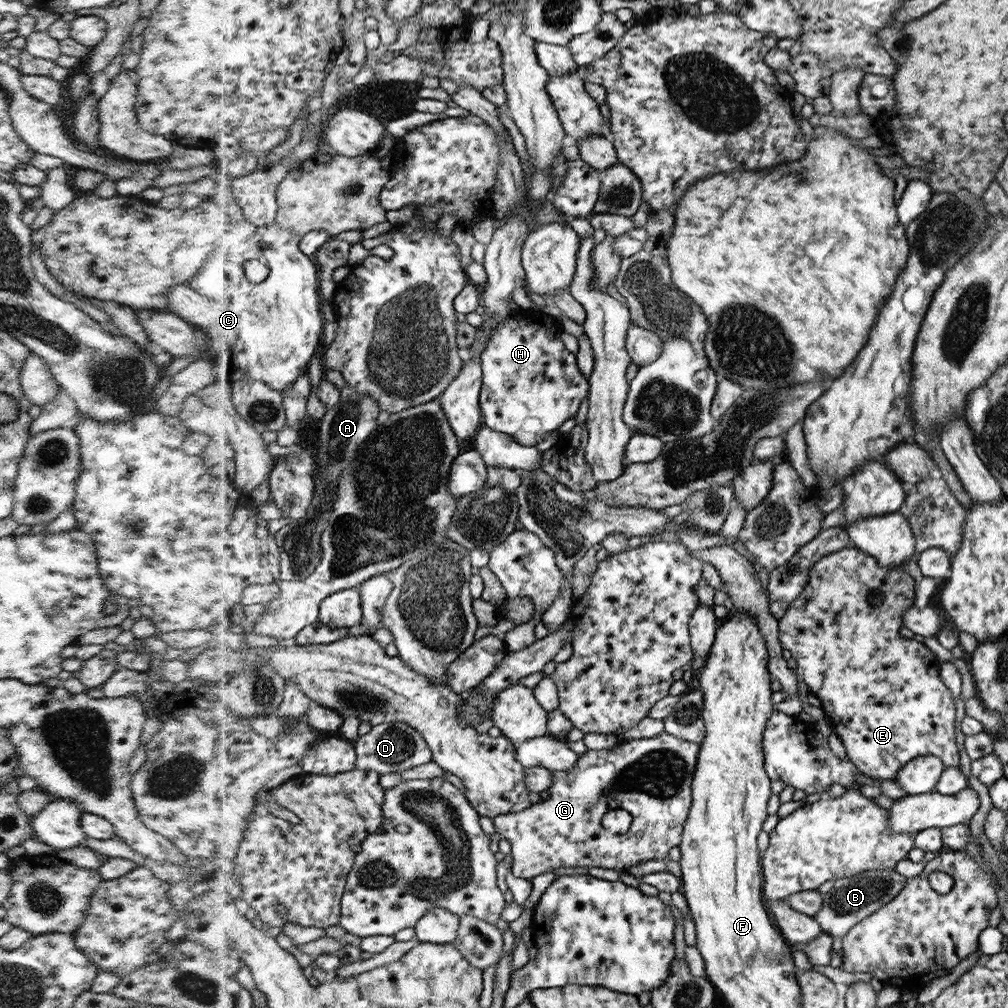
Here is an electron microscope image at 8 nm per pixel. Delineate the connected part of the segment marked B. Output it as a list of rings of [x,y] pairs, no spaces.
[[[895,868],[886,870],[867,870],[860,874],[840,878],[829,892],[822,893],[823,905],[814,918],[821,921],[822,930],[833,938],[843,938],[849,930],[870,916],[870,913],[889,903],[902,892],[907,878],[900,875]]]

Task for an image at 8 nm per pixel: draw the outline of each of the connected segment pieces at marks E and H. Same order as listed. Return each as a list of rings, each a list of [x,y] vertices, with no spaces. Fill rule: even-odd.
[[[848,546],[842,550],[832,552],[832,554],[820,559],[807,572],[809,581],[798,595],[798,598],[792,602],[792,606],[787,613],[779,619],[779,642],[782,649],[790,650],[791,657],[796,660],[796,674],[806,683],[809,690],[812,691],[821,702],[821,708],[826,714],[828,723],[833,731],[842,739],[846,748],[846,754],[852,761],[859,772],[863,775],[871,777],[872,780],[888,781],[896,779],[898,772],[906,763],[912,762],[921,756],[936,755],[939,756],[946,767],[959,768],[960,756],[958,756],[958,748],[956,748],[956,732],[954,732],[954,722],[956,722],[956,708],[954,708],[954,700],[950,690],[942,684],[941,676],[936,672],[936,656],[920,642],[912,642],[908,638],[902,638],[898,634],[902,624],[903,614],[908,607],[913,605],[915,599],[914,579],[910,574],[900,567],[896,569],[884,569],[878,565],[878,561],[870,554],[862,552],[860,548]],[[874,598],[881,598],[882,604],[879,606],[874,604]]]
[[[509,318],[493,332],[489,344],[480,354],[480,359],[481,368],[484,370],[480,405],[486,426],[496,432],[509,434],[522,446],[536,446],[546,434],[558,430],[568,418],[576,416],[580,403],[589,395],[589,379],[581,372],[577,356],[560,340],[558,324],[554,324],[552,338],[552,326],[548,324]]]

